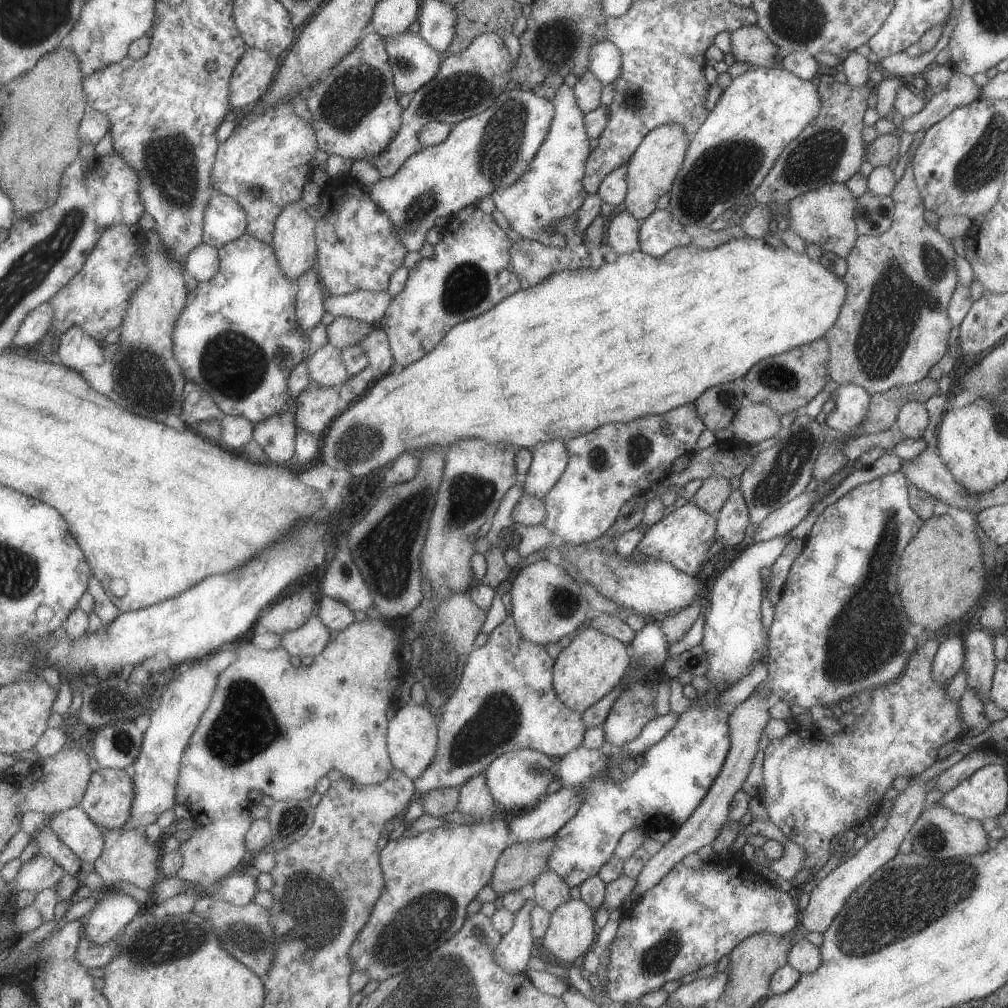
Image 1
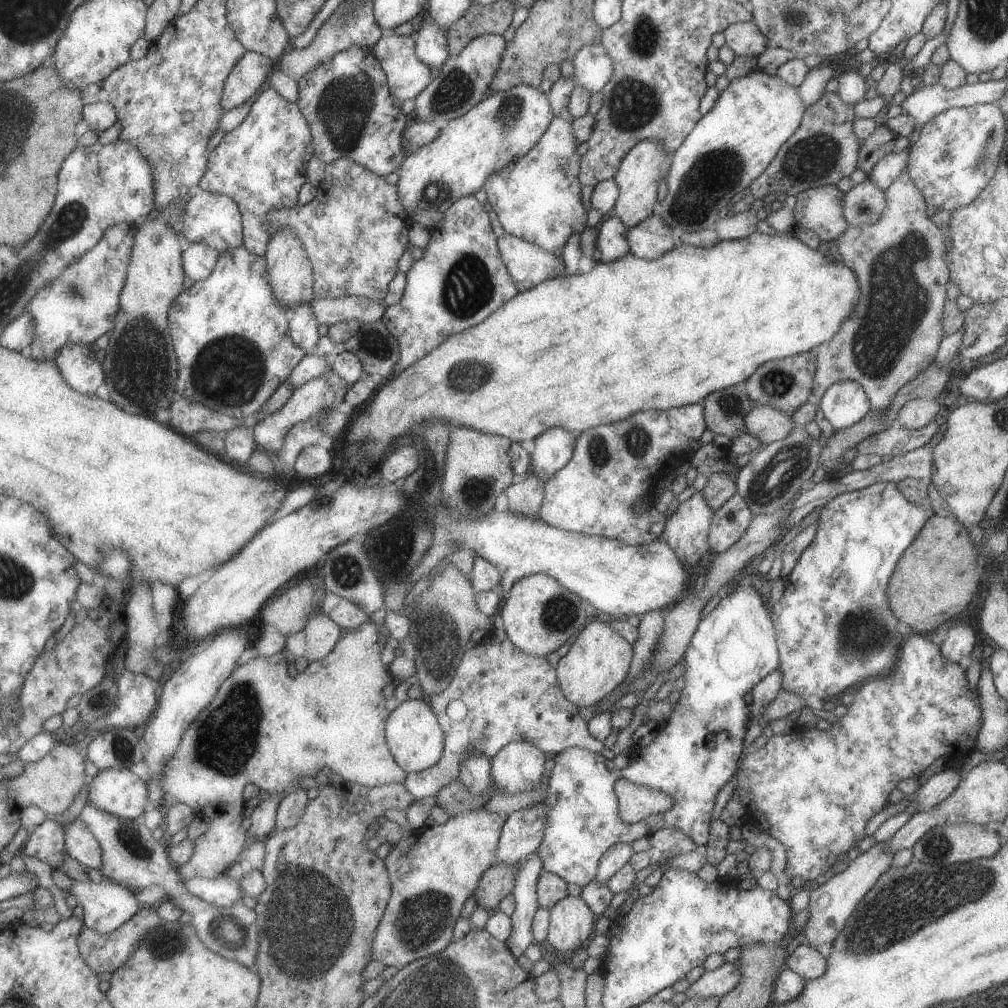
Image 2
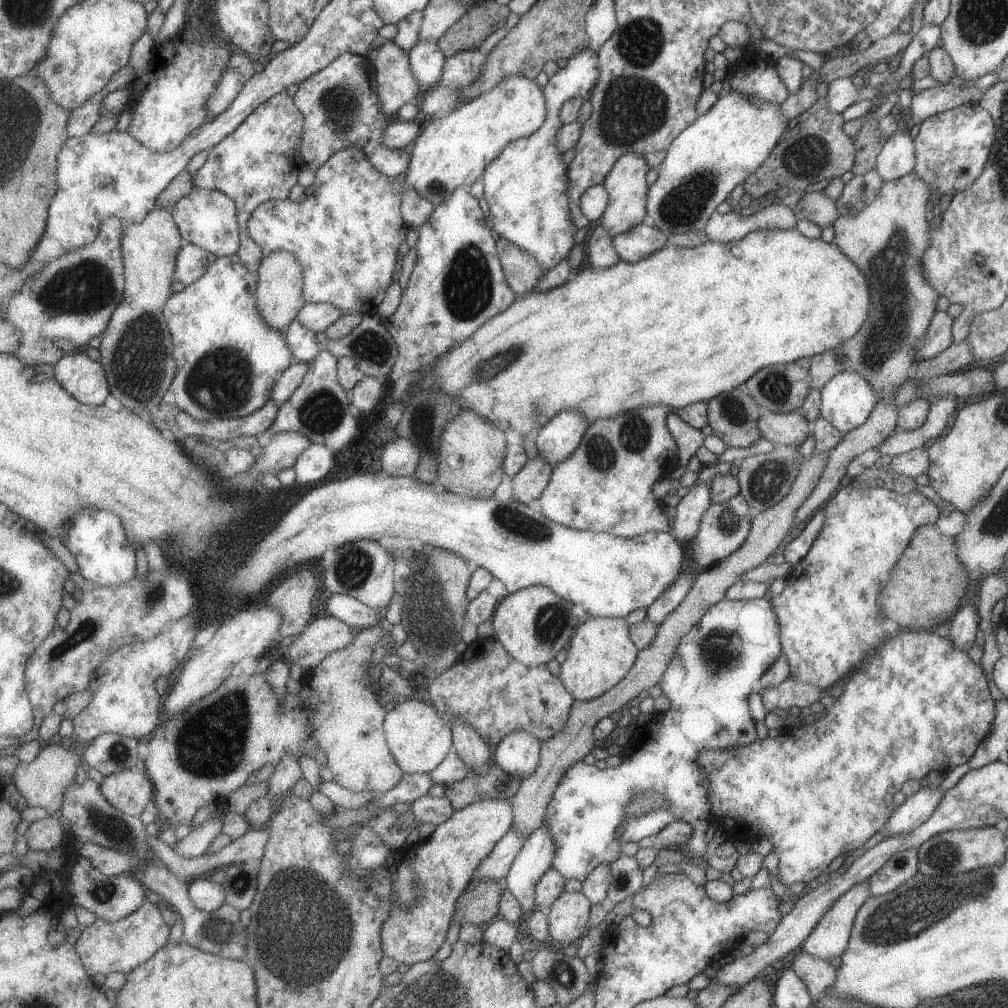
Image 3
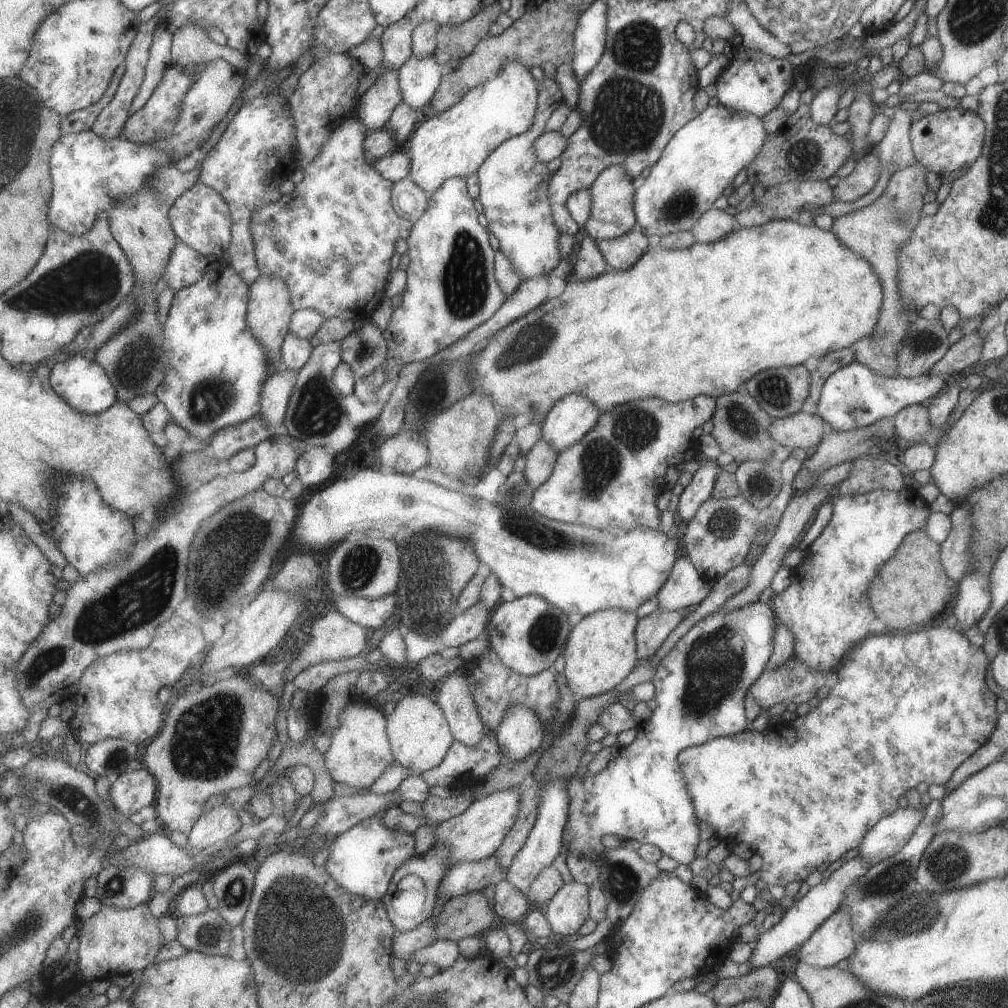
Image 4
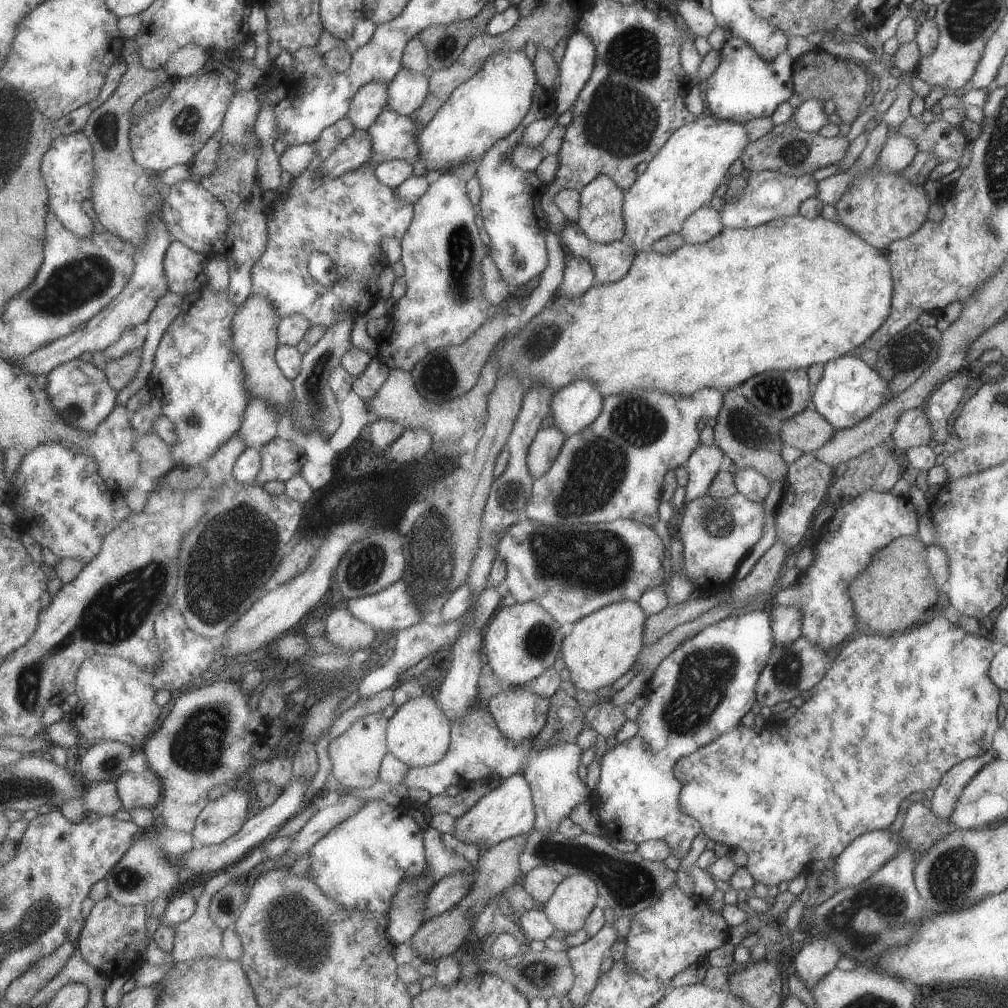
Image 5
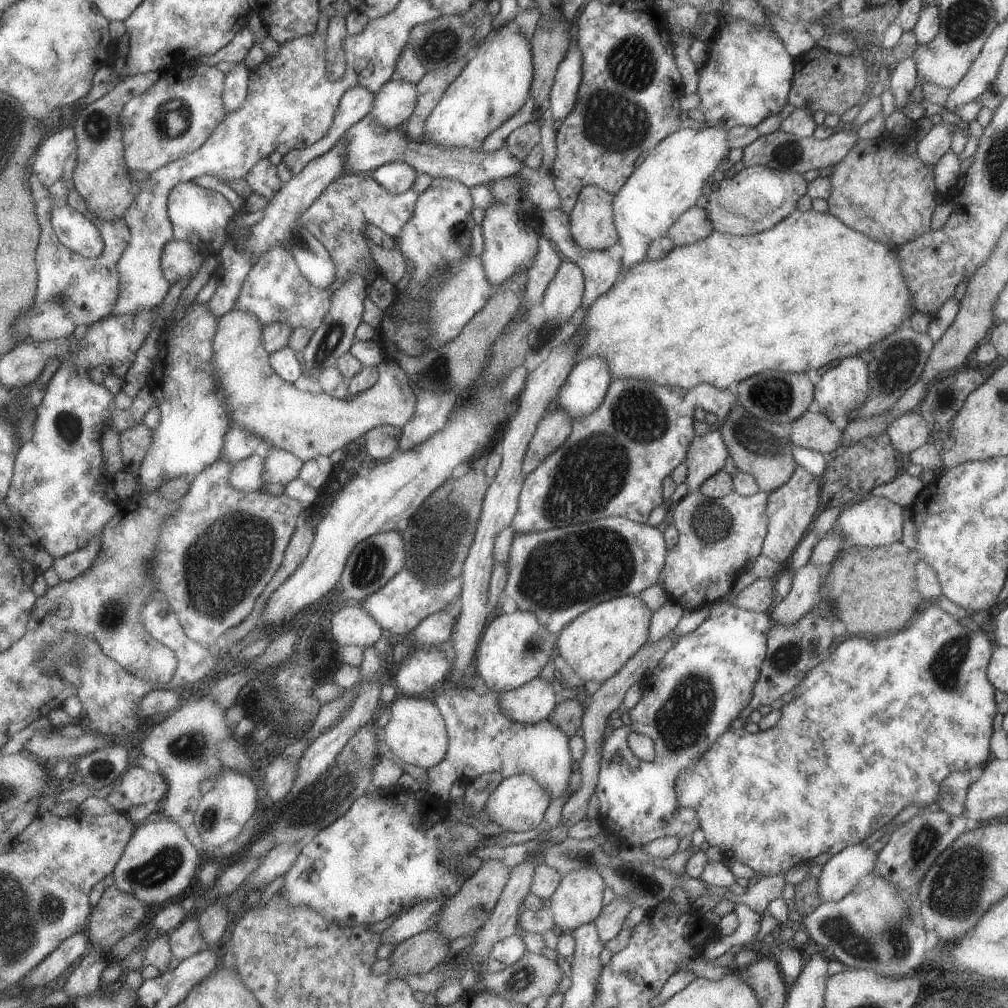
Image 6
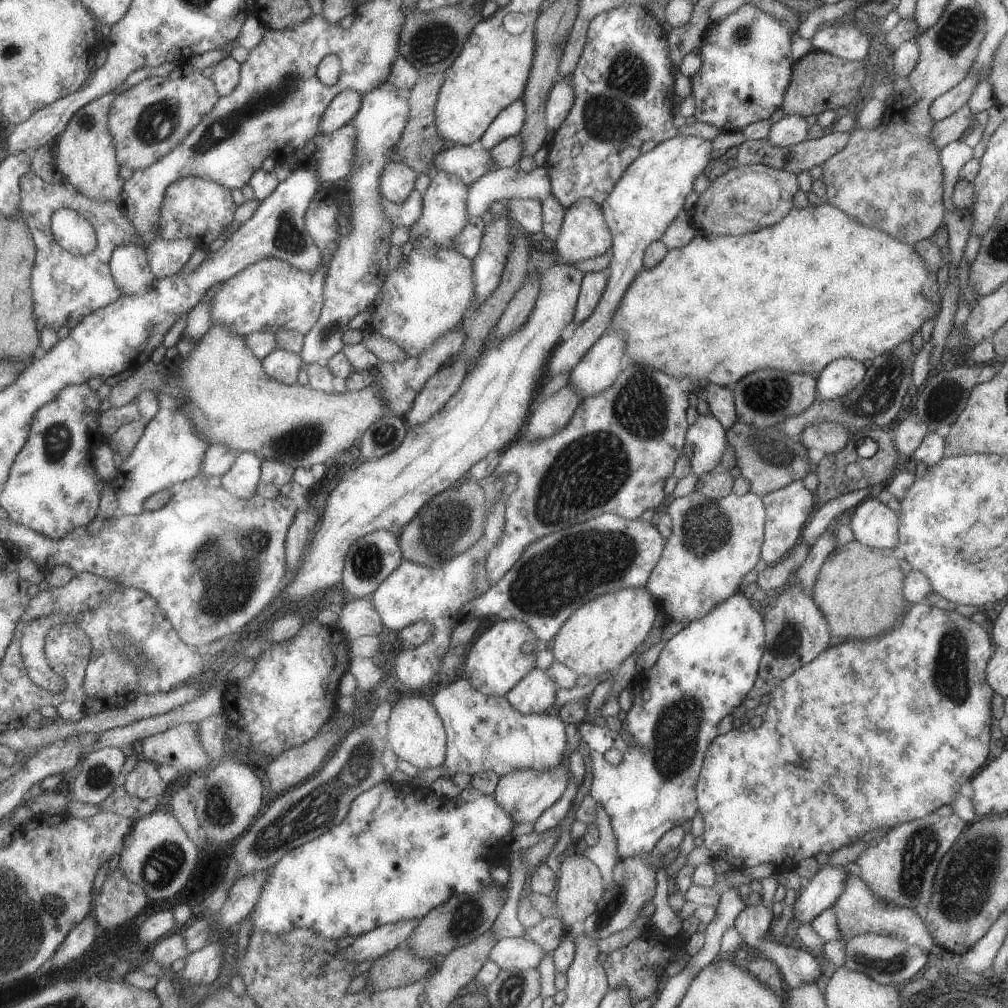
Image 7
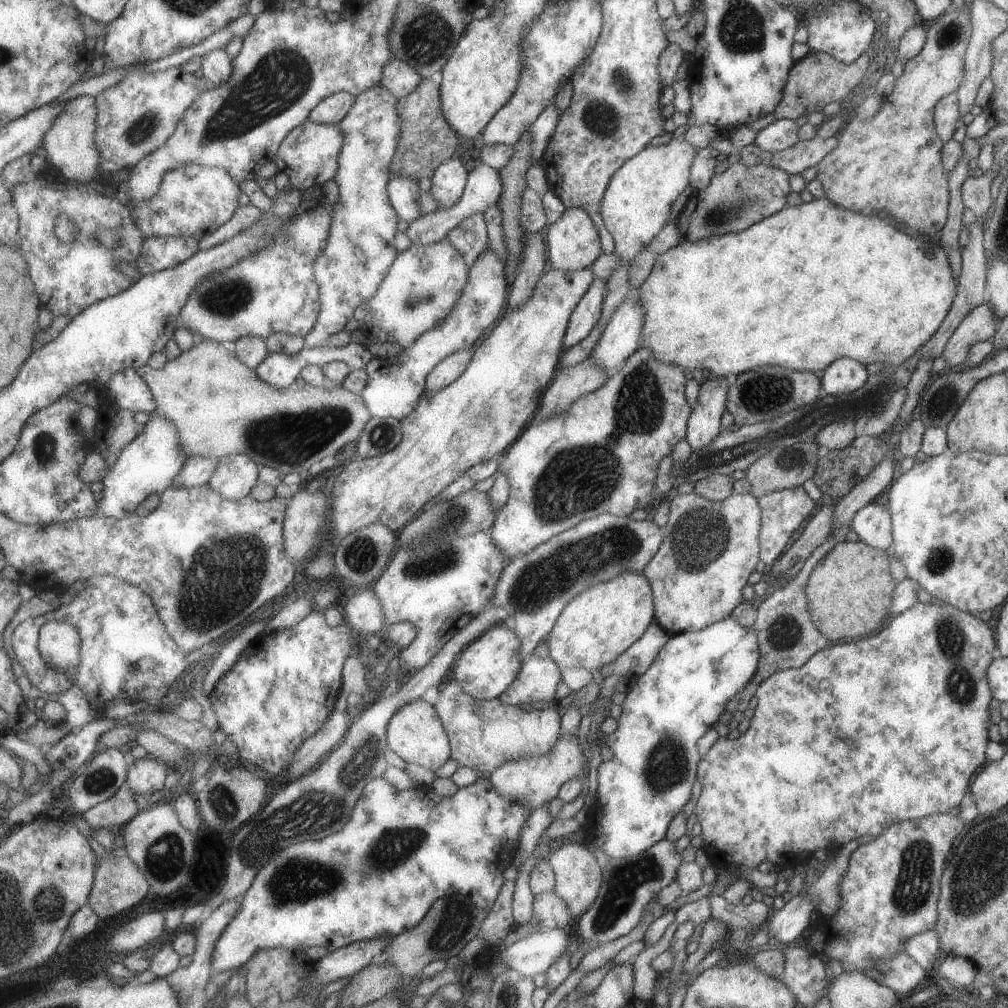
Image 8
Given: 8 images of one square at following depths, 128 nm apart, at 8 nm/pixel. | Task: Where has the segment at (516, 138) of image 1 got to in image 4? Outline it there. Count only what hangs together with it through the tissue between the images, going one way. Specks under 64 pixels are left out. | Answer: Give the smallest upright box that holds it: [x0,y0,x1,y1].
[406,62,540,196]

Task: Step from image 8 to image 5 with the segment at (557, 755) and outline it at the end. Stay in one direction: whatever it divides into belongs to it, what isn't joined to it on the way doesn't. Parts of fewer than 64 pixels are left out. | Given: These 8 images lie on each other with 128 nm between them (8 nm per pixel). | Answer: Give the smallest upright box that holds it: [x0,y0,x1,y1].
[454,773,536,856]

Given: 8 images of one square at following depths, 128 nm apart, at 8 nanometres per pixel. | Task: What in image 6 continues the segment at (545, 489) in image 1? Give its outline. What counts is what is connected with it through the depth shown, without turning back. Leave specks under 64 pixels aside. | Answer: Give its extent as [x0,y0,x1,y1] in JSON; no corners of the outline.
[558,356,610,422]

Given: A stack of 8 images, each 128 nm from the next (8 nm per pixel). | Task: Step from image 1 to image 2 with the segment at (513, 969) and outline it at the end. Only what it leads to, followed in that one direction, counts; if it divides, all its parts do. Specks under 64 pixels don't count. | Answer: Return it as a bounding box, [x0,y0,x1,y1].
[506,852,544,958]

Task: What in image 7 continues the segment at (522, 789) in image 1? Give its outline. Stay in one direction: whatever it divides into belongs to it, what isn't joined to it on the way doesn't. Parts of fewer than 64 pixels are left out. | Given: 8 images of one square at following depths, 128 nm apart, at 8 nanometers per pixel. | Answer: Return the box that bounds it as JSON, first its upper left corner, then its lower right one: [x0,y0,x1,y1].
[506,666,559,714]

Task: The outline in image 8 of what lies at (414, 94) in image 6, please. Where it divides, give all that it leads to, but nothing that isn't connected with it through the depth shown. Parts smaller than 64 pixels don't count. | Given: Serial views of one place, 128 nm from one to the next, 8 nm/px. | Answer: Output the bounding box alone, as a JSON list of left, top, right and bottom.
[305,84,403,349]

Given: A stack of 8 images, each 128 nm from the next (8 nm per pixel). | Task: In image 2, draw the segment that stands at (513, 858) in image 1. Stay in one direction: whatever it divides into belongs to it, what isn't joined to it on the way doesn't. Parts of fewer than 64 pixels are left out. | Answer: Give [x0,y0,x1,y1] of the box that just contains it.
[475,861,520,914]

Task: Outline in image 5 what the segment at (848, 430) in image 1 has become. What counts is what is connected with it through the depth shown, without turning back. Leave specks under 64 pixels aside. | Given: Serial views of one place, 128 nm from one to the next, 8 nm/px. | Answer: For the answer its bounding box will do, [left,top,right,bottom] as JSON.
[811,355,890,430]

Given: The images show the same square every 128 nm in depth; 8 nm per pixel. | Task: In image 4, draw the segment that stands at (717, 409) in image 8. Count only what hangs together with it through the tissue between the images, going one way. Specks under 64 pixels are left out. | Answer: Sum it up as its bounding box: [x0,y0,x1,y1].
[676,458,721,522]

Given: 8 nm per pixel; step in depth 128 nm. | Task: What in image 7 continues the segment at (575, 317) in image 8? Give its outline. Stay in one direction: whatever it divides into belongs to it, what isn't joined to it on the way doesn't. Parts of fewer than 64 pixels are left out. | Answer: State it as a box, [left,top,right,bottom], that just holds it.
[576,268,607,322]

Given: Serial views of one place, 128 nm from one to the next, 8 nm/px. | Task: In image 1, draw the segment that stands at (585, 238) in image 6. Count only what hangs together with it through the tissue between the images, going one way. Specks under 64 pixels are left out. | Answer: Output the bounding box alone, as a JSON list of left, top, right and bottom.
[622,124,688,220]

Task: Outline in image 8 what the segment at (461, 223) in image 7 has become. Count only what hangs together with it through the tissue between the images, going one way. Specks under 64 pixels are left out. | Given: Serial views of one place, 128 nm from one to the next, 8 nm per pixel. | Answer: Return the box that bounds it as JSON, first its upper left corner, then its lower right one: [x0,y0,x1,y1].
[430,157,470,209]

